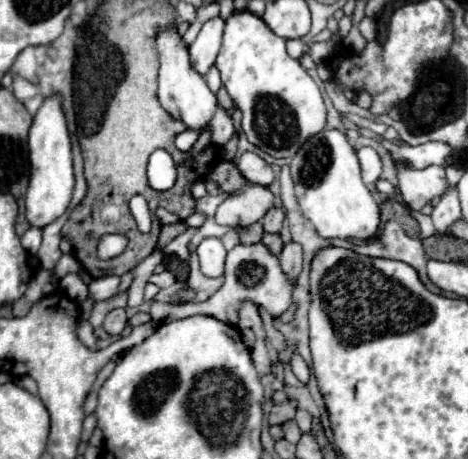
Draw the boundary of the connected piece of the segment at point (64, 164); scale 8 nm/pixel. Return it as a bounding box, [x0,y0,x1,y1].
[25,95,75,229]

